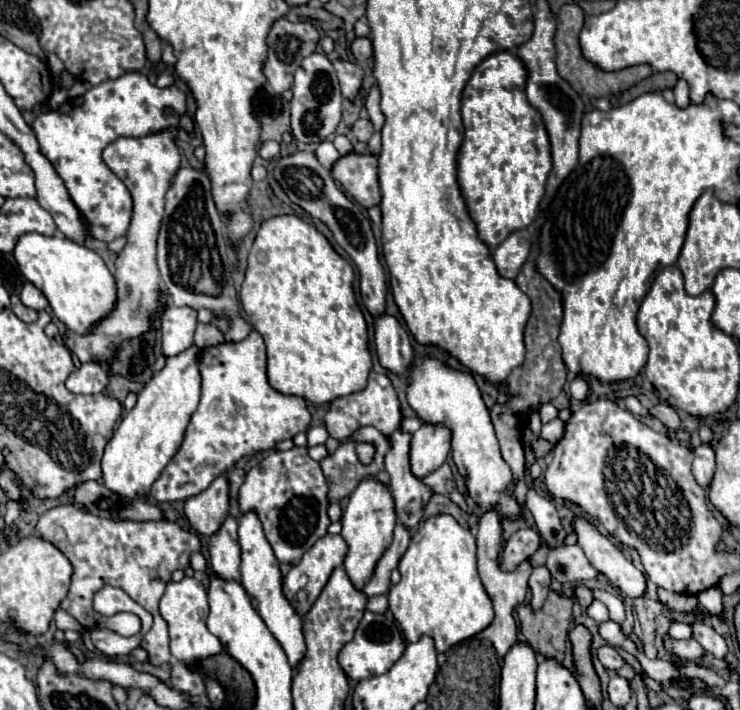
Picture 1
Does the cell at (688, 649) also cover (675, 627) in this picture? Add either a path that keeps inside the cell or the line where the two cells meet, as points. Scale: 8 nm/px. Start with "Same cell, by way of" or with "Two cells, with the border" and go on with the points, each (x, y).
Two cells, with the border (668, 642), (690, 639), (692, 637)

